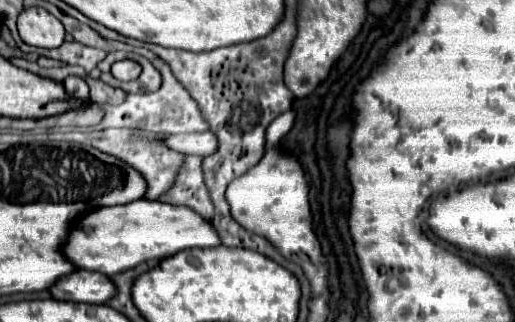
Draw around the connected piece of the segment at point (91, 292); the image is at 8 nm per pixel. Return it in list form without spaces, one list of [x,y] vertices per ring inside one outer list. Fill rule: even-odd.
[[[80,269],[68,277],[60,277],[60,281],[56,281],[56,285],[52,285],[48,291],[54,299],[60,301],[104,303],[116,293],[116,287],[106,275]]]

